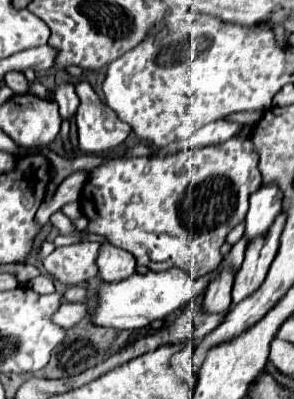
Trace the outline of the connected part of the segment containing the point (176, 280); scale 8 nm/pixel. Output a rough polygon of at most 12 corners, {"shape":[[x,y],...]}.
{"shape":[[243,236],[195,280],[185,270],[103,284],[93,322],[143,328],[179,312],[244,260]]}

